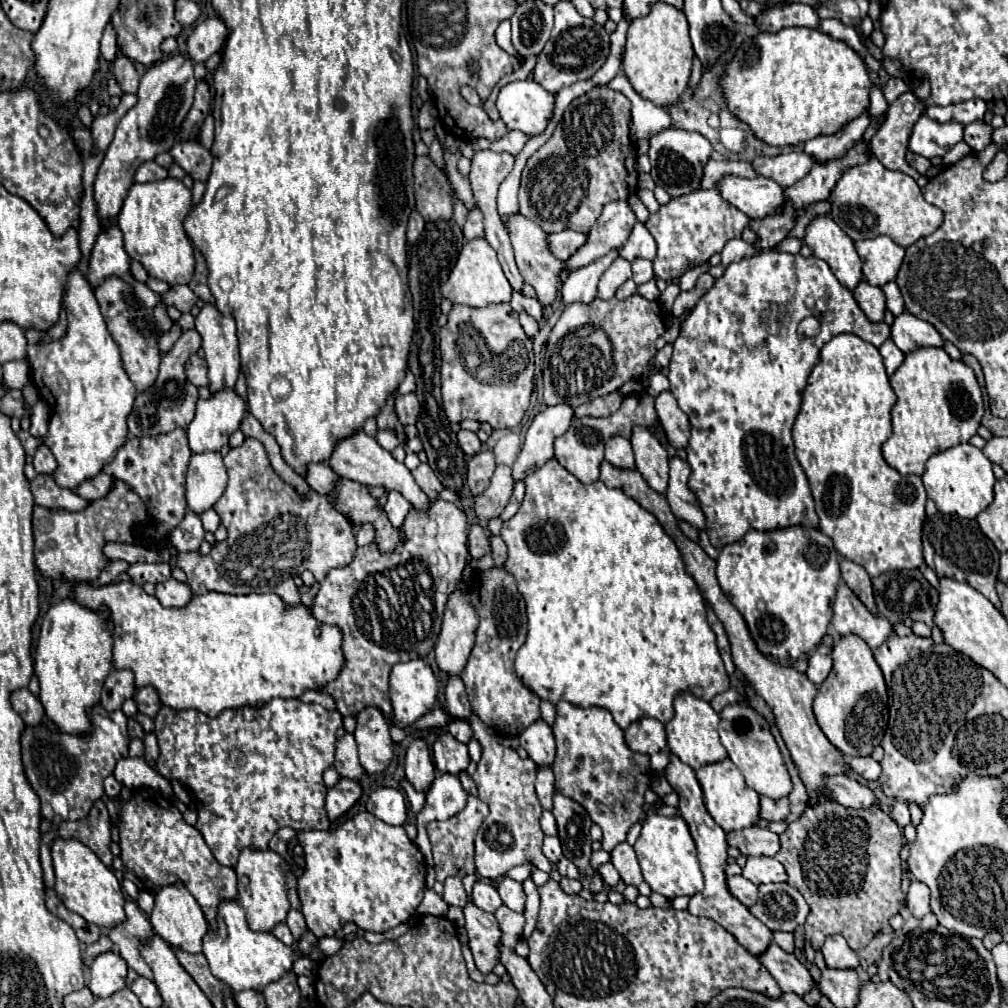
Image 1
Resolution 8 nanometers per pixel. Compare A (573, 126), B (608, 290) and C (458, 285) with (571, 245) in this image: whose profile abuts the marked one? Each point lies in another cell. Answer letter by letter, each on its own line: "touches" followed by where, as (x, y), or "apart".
A: touches (567, 228)
B: apart
C: apart

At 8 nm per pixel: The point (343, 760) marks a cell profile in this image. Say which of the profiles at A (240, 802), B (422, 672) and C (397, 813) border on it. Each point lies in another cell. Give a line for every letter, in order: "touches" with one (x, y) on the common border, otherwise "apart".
A: touches (334, 752)
B: apart
C: apart

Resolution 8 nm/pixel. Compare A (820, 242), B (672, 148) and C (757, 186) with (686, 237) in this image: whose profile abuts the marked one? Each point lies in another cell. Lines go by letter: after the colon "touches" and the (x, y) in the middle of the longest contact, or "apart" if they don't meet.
A: apart
B: touches (684, 194)
C: touches (731, 203)

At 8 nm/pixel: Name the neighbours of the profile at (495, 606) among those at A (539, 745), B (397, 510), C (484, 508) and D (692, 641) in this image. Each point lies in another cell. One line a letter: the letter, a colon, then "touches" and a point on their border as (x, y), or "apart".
A: touches (528, 726)
B: apart
C: apart
D: touches (525, 637)

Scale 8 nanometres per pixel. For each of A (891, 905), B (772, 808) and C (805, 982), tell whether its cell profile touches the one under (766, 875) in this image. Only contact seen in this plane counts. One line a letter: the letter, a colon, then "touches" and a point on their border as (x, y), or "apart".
A: touches (783, 867)
B: apart
C: apart

